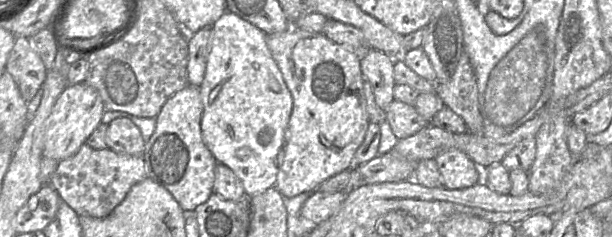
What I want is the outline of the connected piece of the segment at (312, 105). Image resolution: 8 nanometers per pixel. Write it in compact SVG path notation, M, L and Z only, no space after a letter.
M295 25L283 32L266 34L266 43L293 99L276 178L276 189L282 197L292 198L314 192L325 180L352 168L352 158L364 140L369 123L363 95L360 53L331 41L322 33Z

